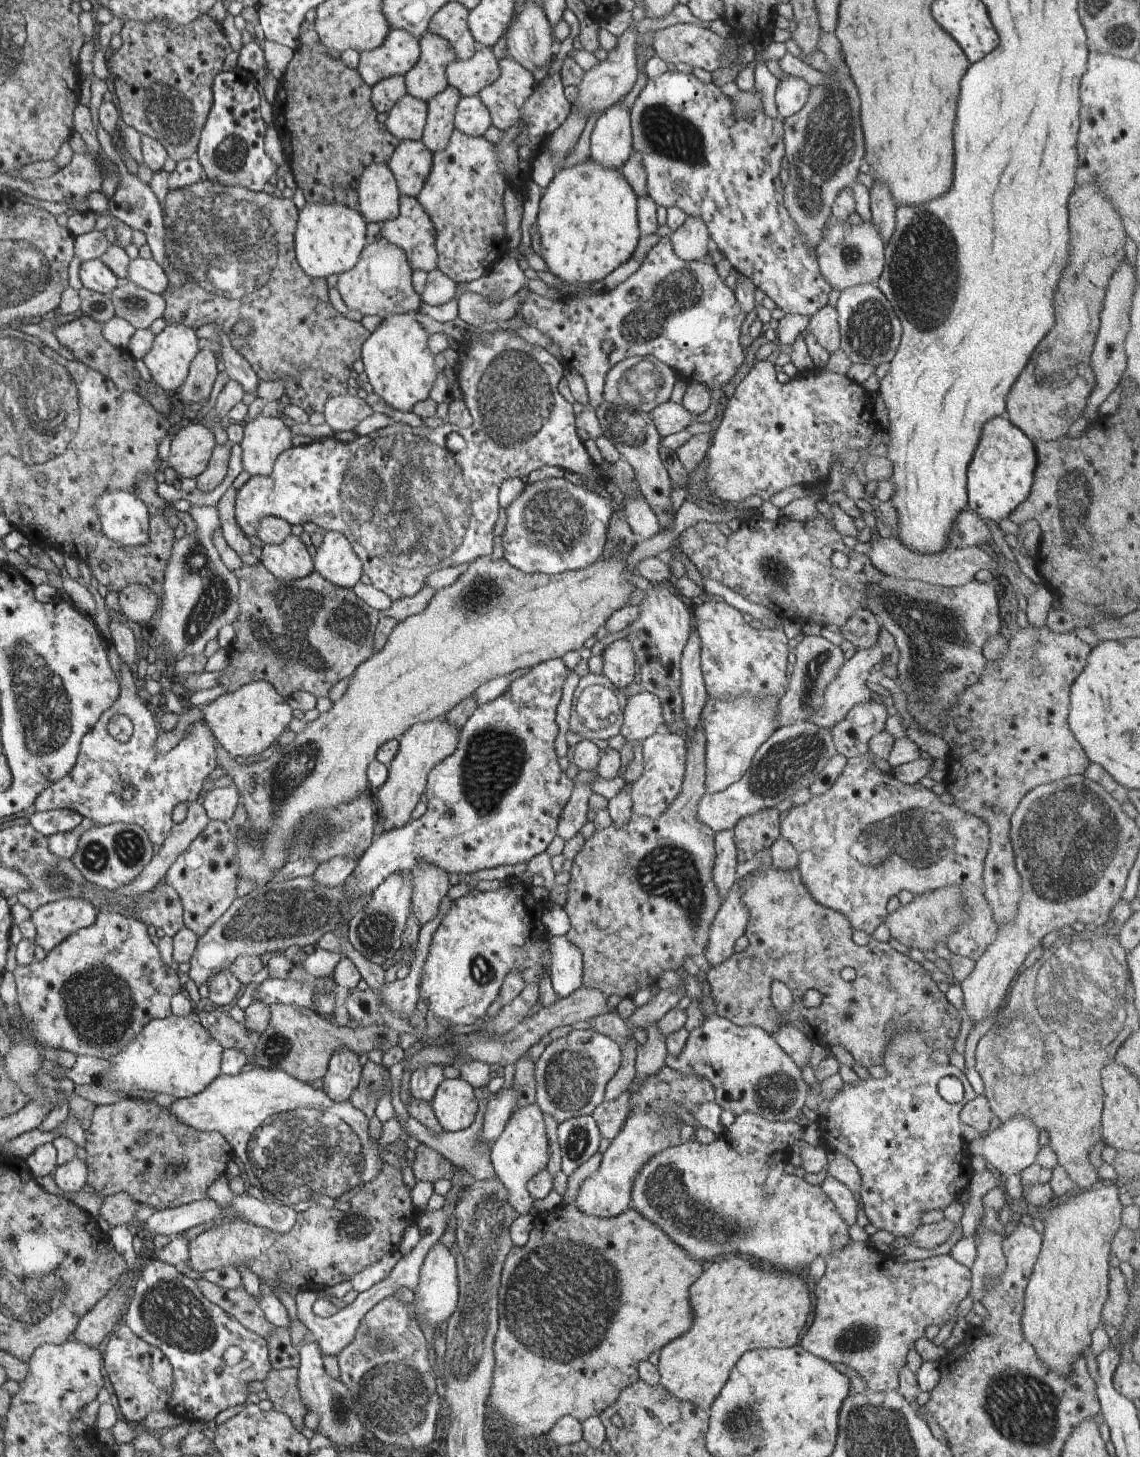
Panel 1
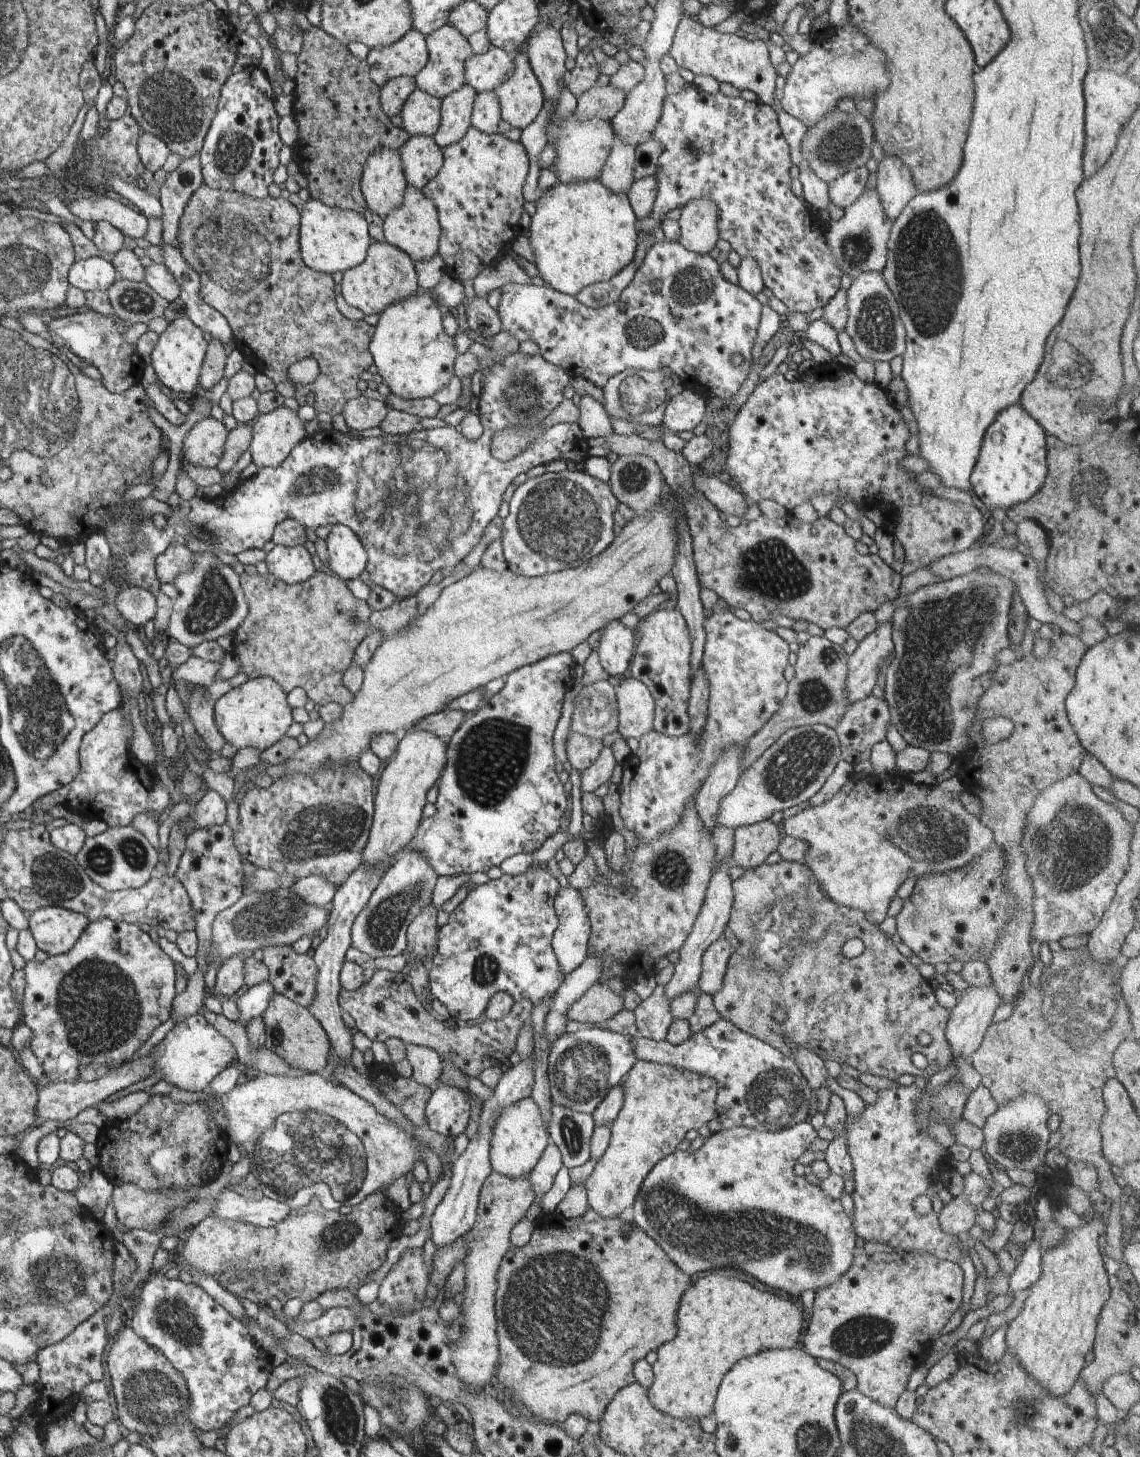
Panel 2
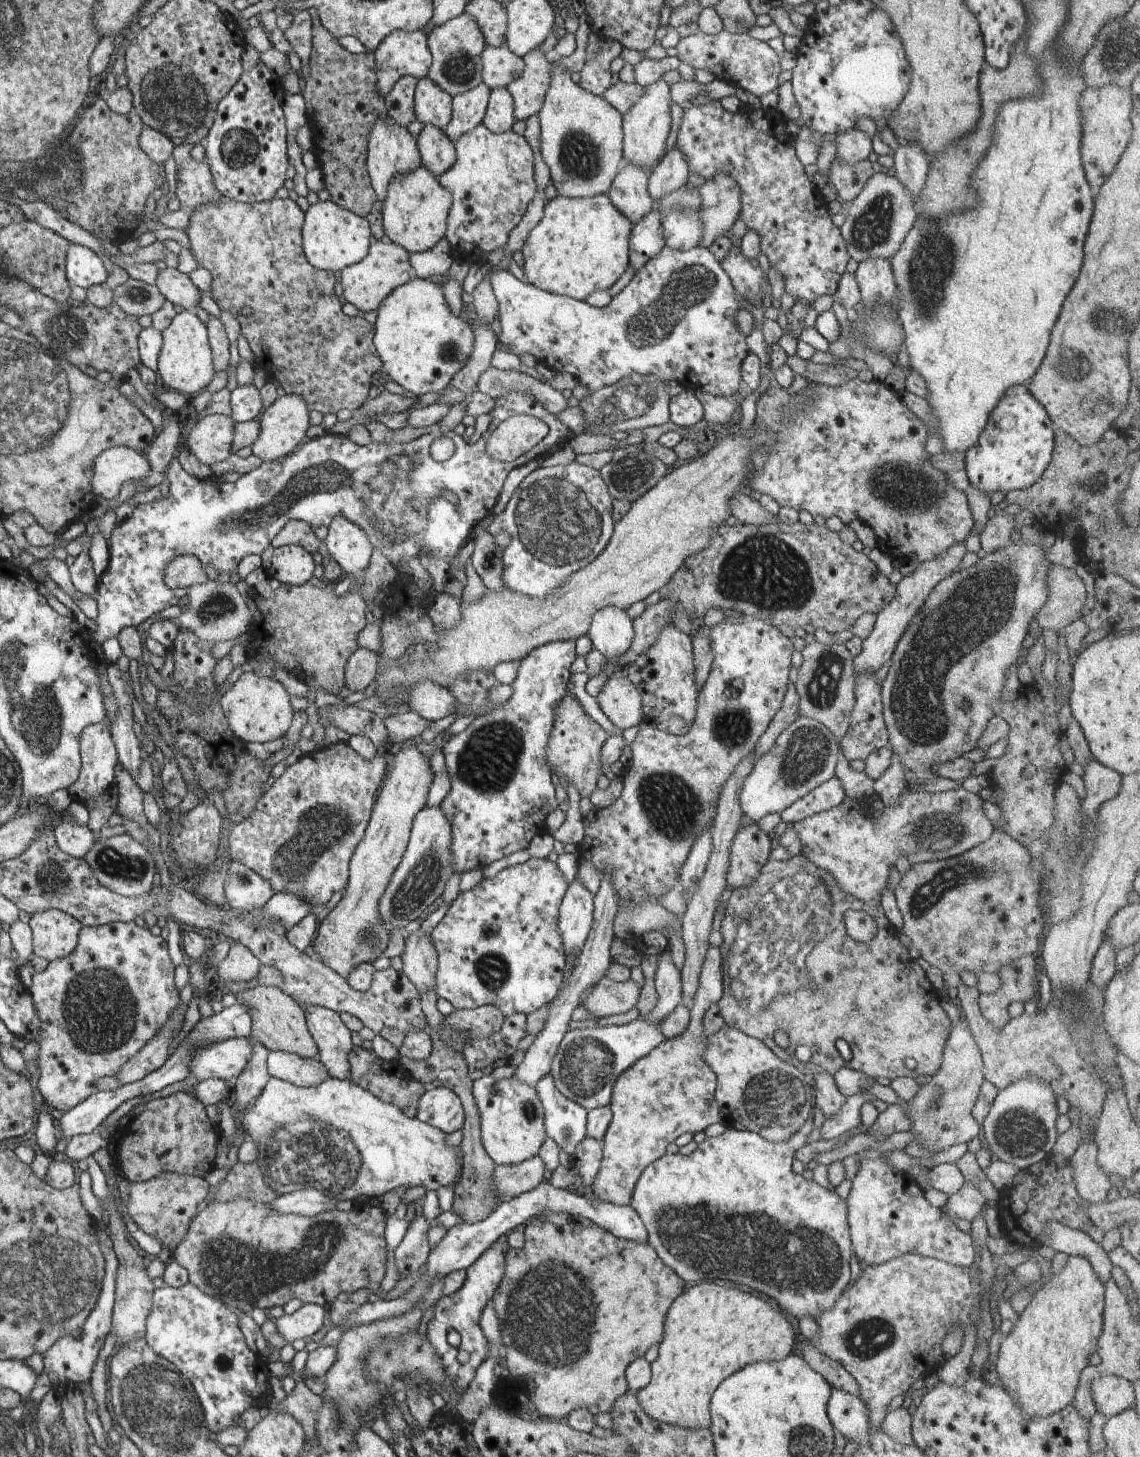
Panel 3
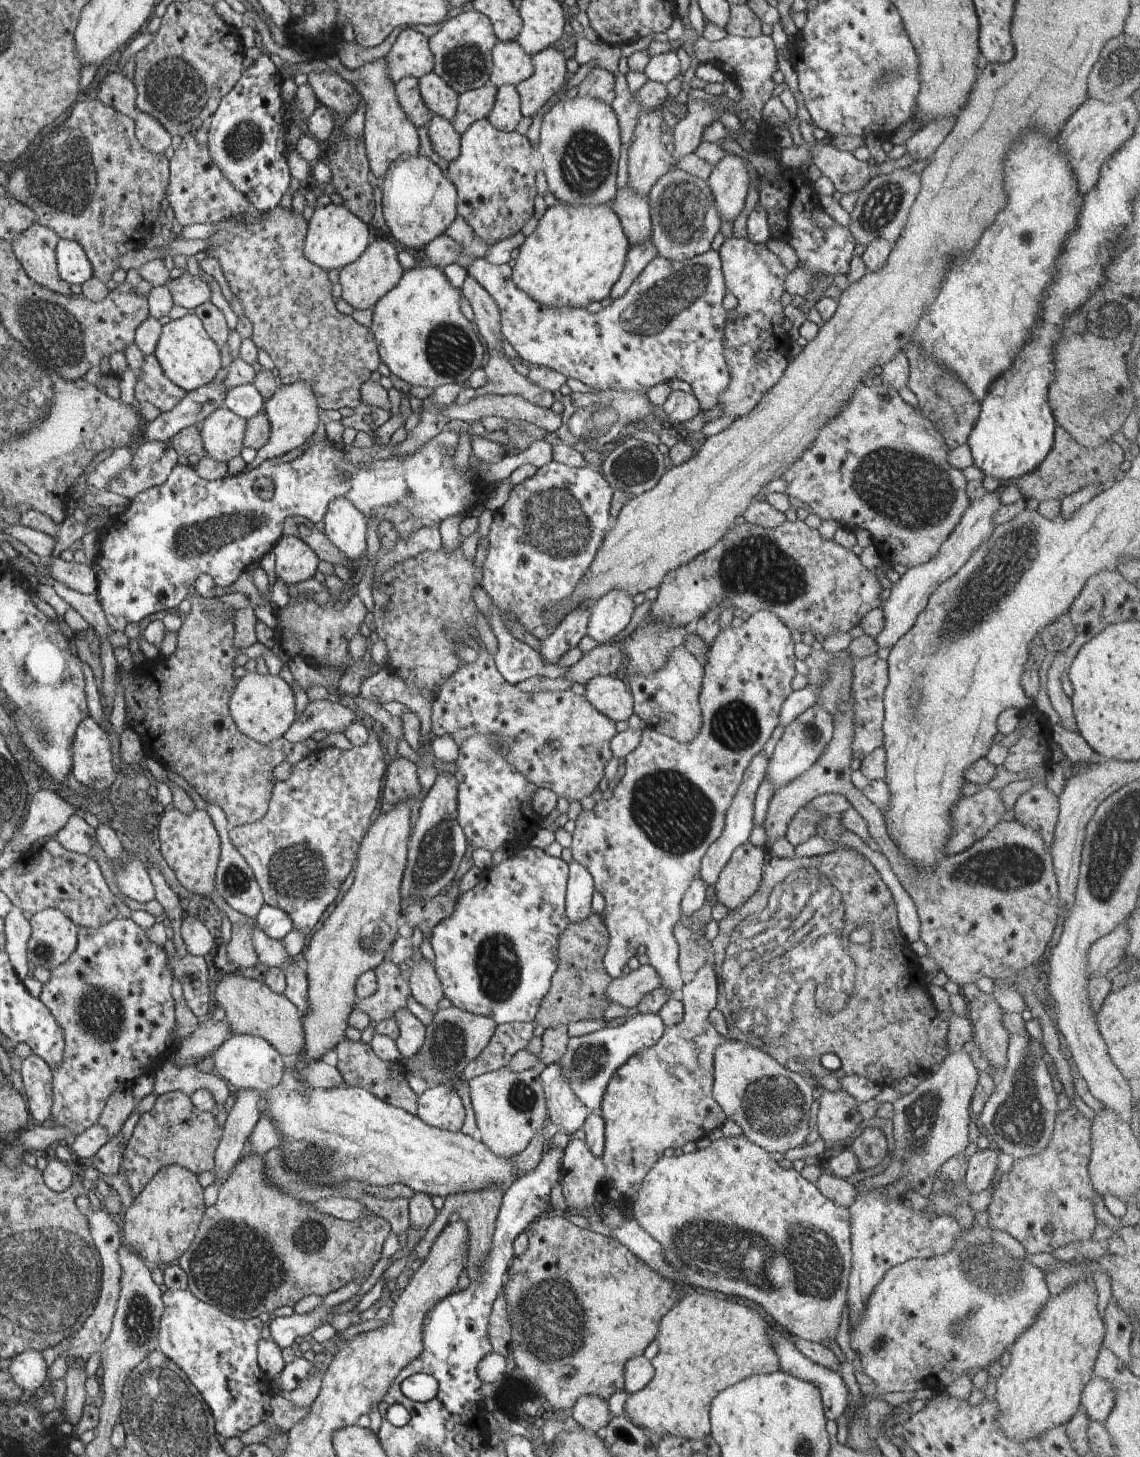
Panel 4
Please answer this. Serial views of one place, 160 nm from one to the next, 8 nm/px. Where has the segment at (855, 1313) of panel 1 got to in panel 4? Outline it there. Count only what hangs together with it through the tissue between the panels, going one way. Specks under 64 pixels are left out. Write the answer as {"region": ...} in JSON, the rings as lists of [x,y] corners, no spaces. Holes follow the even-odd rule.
{"region":[[[974,1223],[967,1230],[961,1229],[958,1240],[955,1240],[951,1249],[946,1250],[940,1255],[933,1255],[929,1258],[912,1258],[904,1260],[902,1263],[896,1264],[887,1269],[884,1277],[874,1286],[870,1295],[866,1298],[864,1304],[864,1313],[860,1321],[856,1323],[850,1334],[850,1348],[857,1354],[856,1366],[859,1372],[868,1376],[874,1383],[875,1389],[870,1396],[880,1398],[885,1392],[913,1392],[918,1388],[930,1388],[934,1393],[943,1393],[945,1388],[956,1379],[957,1375],[966,1374],[969,1378],[980,1368],[986,1369],[992,1362],[998,1361],[1000,1354],[1015,1342],[1016,1338],[1028,1329],[1025,1324],[1017,1324],[1023,1320],[1023,1312],[1021,1306],[1025,1306],[1027,1302],[1031,1302],[1031,1298],[1051,1298],[1044,1282],[1044,1274],[1033,1263],[1029,1262],[1024,1254],[1021,1244],[1012,1238],[1011,1235],[1005,1234],[999,1230],[992,1229],[989,1225],[982,1228]]]}

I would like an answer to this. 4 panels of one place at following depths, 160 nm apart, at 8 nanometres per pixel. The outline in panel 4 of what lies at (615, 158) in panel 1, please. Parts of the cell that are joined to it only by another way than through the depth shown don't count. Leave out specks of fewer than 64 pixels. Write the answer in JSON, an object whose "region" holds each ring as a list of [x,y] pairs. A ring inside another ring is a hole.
{"region":[[[624,186],[616,190],[614,198],[611,210],[620,220],[630,246],[647,241],[651,234],[647,196],[633,193]]]}

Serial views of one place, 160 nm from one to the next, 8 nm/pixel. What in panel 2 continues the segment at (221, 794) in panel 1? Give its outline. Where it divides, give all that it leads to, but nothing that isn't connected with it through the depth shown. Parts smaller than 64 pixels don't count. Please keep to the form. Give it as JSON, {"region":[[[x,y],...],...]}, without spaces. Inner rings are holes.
{"region":[[[208,790],[196,802],[188,816],[195,829],[220,825],[225,822],[225,800],[215,791]]]}

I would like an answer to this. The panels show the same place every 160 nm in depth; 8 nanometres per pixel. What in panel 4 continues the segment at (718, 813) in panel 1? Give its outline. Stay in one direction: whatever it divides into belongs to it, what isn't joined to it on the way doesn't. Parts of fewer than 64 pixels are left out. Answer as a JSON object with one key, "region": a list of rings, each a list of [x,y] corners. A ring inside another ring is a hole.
{"region":[[[811,705],[784,728],[784,733],[774,746],[767,766],[769,780],[773,784],[772,794],[790,780],[798,777],[817,760],[823,747],[832,735],[832,716],[821,706]]]}

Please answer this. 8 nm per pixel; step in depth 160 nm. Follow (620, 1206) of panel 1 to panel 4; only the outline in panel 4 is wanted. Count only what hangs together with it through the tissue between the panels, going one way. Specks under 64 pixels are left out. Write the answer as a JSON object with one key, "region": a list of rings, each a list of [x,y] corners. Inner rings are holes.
{"region":[[[709,958],[695,976],[679,990],[677,997],[683,1007],[681,1020],[673,1026],[665,1027],[655,1044],[632,1054],[614,1070],[607,1081],[600,1100],[601,1116],[604,1120],[601,1159],[605,1174],[603,1179],[610,1184],[612,1199],[618,1201],[617,1196],[621,1196],[620,1202],[623,1202],[627,1196],[633,1200],[644,1174],[647,1174],[651,1165],[662,1157],[665,1148],[674,1149],[689,1140],[695,1141],[706,1136],[713,1128],[719,1128],[723,1123],[723,1111],[711,1096],[712,1060],[715,1049],[727,1042],[728,1038],[717,1032],[708,1019],[708,1014],[717,1006],[719,993],[719,980]]]}

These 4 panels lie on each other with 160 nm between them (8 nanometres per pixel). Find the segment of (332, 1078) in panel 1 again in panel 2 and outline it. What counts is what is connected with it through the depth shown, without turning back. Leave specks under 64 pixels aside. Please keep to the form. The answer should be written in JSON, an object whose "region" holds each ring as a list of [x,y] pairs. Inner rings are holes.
{"region":[[[561,651],[557,654],[550,654],[540,658],[531,664],[516,668],[504,678],[503,688],[494,694],[481,710],[477,710],[474,716],[467,718],[463,724],[457,727],[457,730],[448,739],[445,749],[446,761],[441,778],[437,781],[437,796],[434,802],[435,813],[425,820],[420,820],[415,834],[405,849],[419,851],[431,868],[439,875],[456,876],[458,874],[471,874],[472,872],[485,873],[492,866],[499,866],[503,860],[517,853],[532,853],[537,850],[543,841],[559,829],[559,818],[565,812],[567,796],[563,792],[562,783],[558,780],[555,773],[555,759],[553,756],[553,746],[551,737],[555,728],[561,704],[568,697],[565,690],[575,684],[573,682],[571,667],[574,666],[569,651]],[[358,866],[349,877],[346,878],[334,890],[331,901],[331,912],[327,919],[326,936],[314,949],[310,951],[310,955],[315,963],[317,974],[314,988],[314,999],[308,1008],[310,1013],[321,1023],[323,1030],[326,1031],[330,1041],[330,1054],[333,1054],[337,1060],[349,1061],[351,1054],[351,1034],[349,1029],[344,1025],[340,1017],[340,1006],[338,1005],[338,990],[340,984],[338,974],[342,964],[344,963],[344,954],[350,946],[350,926],[355,917],[361,912],[364,904],[367,902],[369,895],[375,885],[379,882],[381,875],[384,873],[385,867],[363,867]]]}

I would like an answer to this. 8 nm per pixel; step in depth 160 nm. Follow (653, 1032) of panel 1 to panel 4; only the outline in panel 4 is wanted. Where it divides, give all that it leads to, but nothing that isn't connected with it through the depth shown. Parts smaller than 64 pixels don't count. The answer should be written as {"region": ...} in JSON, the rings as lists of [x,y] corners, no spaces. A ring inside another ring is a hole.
{"region":[[[758,610],[747,618],[740,628],[732,626],[719,630],[716,634],[715,641],[708,648],[708,656],[702,667],[702,681],[698,694],[698,705],[701,713],[701,726],[699,734],[688,743],[678,743],[676,740],[667,740],[667,735],[653,729],[643,730],[640,734],[639,744],[629,754],[624,756],[624,774],[615,784],[612,790],[612,796],[607,800],[595,802],[590,810],[579,811],[578,817],[574,820],[574,829],[571,832],[570,852],[573,860],[580,864],[591,875],[594,890],[604,898],[604,909],[601,913],[602,922],[605,923],[608,932],[607,948],[602,958],[602,965],[605,972],[612,978],[621,976],[621,968],[627,964],[627,960],[634,956],[639,944],[646,948],[648,963],[656,970],[660,978],[660,986],[669,989],[676,997],[679,990],[684,984],[680,970],[677,964],[678,944],[676,943],[672,928],[679,922],[680,900],[687,888],[690,887],[692,880],[700,872],[700,860],[706,853],[706,850],[713,844],[721,834],[724,827],[724,814],[731,804],[732,798],[736,795],[737,787],[742,779],[745,767],[751,762],[751,759],[763,748],[763,744],[769,740],[769,735],[778,724],[778,716],[783,701],[792,691],[790,682],[793,680],[796,672],[794,671],[793,641],[791,641],[791,630],[786,623],[781,622],[779,618],[768,610]]]}

